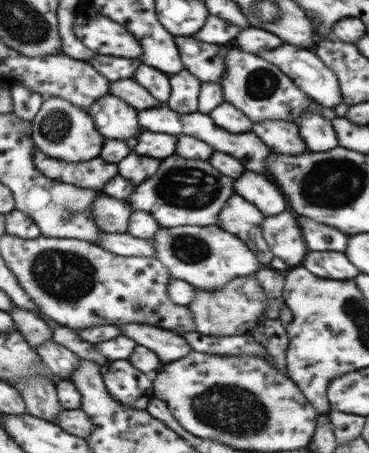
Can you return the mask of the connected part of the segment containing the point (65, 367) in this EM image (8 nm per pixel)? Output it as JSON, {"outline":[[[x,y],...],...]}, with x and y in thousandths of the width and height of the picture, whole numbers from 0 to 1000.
{"outline":[[[141,748],[95,764],[92,773],[111,797],[165,839],[190,837],[190,828],[211,812],[209,786]]]}

